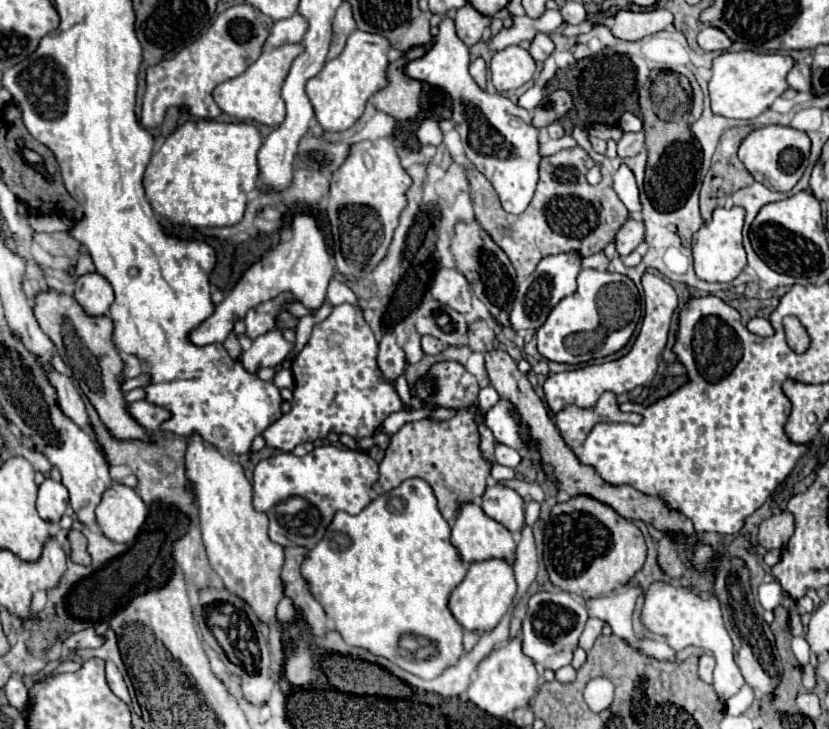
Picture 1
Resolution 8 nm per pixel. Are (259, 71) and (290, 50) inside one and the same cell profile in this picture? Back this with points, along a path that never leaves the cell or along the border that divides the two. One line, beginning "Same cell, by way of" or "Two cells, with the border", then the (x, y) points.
Same cell, by way of (283, 62)

